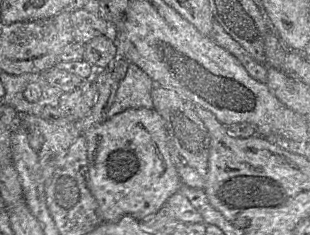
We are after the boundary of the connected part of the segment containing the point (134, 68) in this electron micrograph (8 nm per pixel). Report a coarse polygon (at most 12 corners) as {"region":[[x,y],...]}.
{"region":[[136,64],[120,81],[107,118],[129,108],[154,108],[154,81]]}

